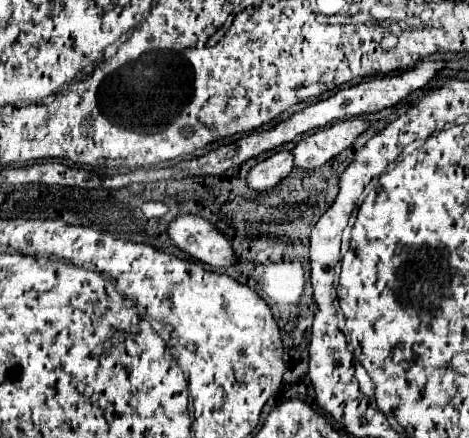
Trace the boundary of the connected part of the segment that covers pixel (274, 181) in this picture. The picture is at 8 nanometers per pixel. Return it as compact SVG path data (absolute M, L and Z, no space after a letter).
M277 152L265 160L261 160L257 166L253 166L247 174L247 186L251 190L263 192L273 186L277 186L293 168L293 156L291 152Z

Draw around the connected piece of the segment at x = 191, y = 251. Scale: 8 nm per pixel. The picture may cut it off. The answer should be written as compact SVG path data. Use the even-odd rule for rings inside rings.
M197 214L175 216L165 230L165 236L187 256L209 264L211 268L227 268L237 262L229 240L205 218Z

